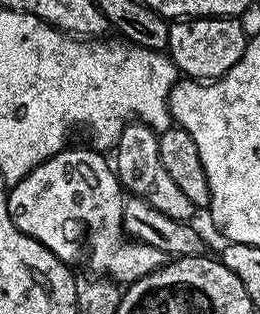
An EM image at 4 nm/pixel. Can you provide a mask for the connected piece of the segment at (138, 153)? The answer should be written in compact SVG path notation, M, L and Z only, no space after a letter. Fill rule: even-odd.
M133 121L124 128L116 147L118 162L116 161L116 173L118 181L121 182L123 191L129 192L133 197L143 198L156 212L164 212L164 216L172 216L172 220L190 222L196 208L184 192L180 192L172 176L164 169L164 164L160 164L160 144L158 134L151 126L146 126L143 122Z

